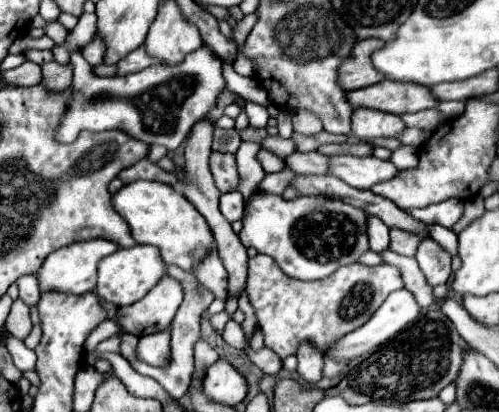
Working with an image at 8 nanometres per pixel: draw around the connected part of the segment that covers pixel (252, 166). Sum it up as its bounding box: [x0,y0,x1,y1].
[235,141,265,203]

